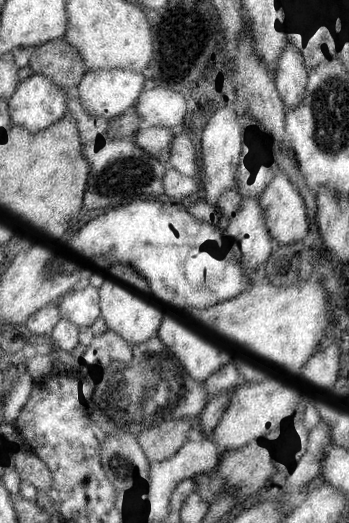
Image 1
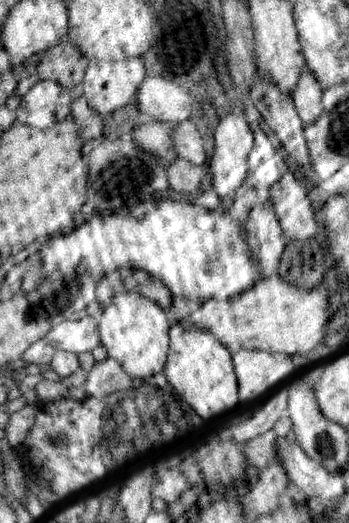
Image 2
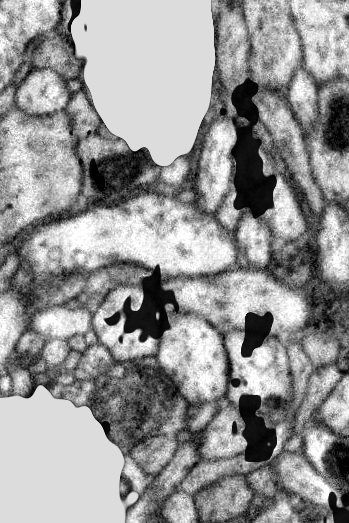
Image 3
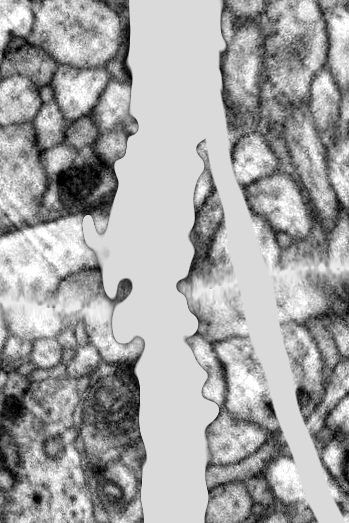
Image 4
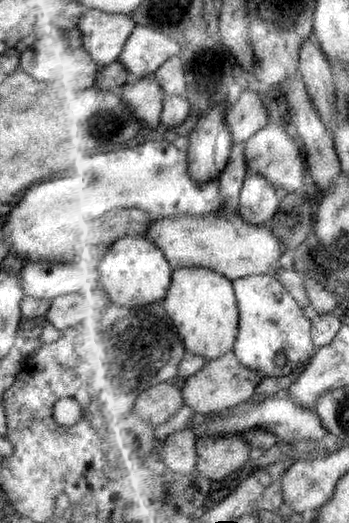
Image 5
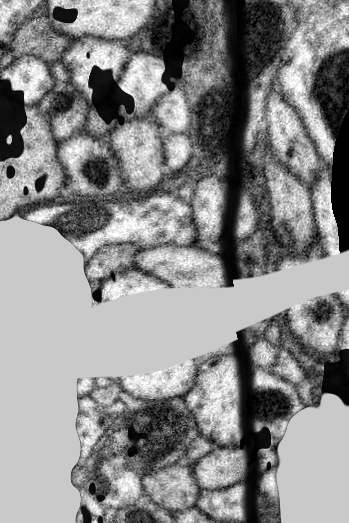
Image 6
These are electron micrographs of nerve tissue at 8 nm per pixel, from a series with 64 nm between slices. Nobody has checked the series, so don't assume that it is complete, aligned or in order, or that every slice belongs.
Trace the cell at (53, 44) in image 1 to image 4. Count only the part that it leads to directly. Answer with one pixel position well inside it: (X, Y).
(30, 61)

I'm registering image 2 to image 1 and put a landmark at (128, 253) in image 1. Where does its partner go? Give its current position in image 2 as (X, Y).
(139, 253)

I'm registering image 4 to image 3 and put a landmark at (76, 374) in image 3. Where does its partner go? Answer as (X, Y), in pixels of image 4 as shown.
(69, 374)

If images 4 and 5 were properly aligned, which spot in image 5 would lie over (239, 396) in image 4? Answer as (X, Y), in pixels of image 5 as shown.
(248, 335)

